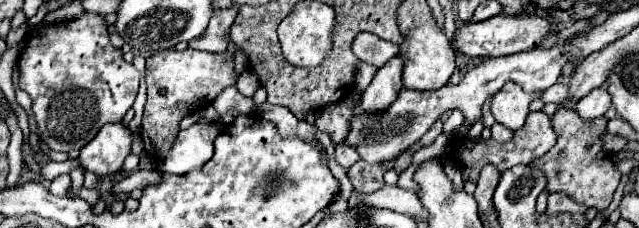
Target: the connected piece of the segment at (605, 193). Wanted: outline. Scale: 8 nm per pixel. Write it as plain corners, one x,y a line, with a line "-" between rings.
559,109
551,119
553,129
557,133
557,143
549,149
549,153
531,161
529,165
543,171
543,175
547,177
549,193
565,191
575,201
581,201
587,207
607,209
621,179
621,173
617,171
613,159
605,153
601,141
601,135
607,127
607,119
601,117
593,121
581,121
577,119
577,113
569,109

